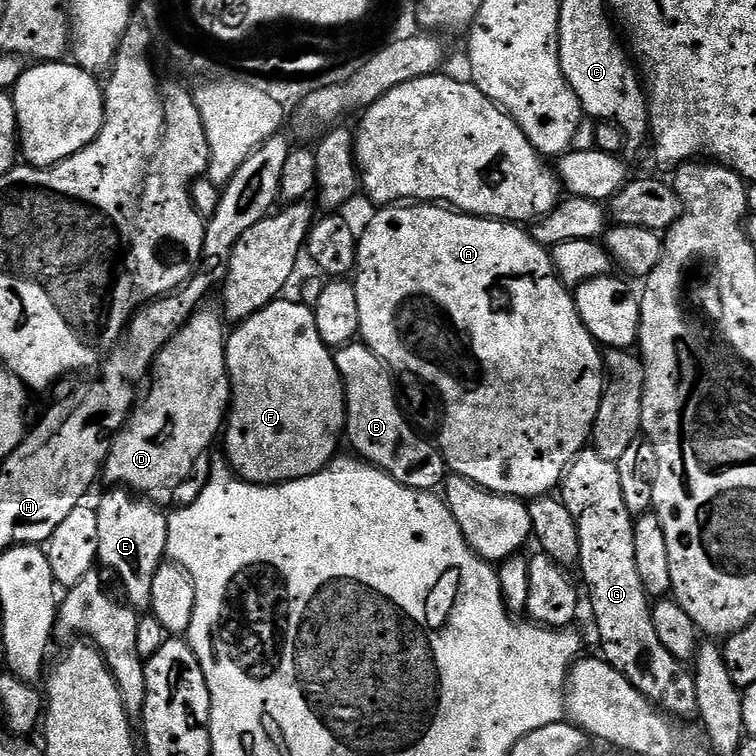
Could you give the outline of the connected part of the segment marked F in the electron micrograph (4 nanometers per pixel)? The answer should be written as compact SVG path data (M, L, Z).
M277 298L271 304L267 304L262 310L258 310L248 320L239 321L236 328L231 329L226 340L226 355L228 358L228 376L232 380L232 403L226 417L226 431L222 436L226 459L233 472L249 484L287 484L289 480L301 480L303 476L313 476L314 473L322 471L327 464L332 463L337 455L336 447L340 444L340 436L346 432L346 397L344 394L344 381L340 378L340 372L336 368L333 349L322 342L318 334L318 322L315 311L304 304L295 304L292 300Z

